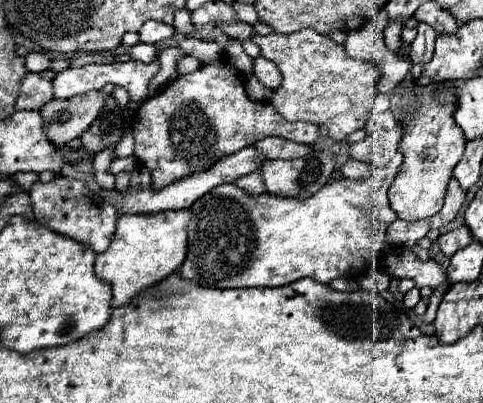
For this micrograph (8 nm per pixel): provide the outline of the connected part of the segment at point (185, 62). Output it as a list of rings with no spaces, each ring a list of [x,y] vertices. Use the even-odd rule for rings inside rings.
[[[182,57],[178,63],[176,63],[176,77],[180,75],[188,75],[192,71],[196,71],[200,67],[200,61],[196,57]]]

